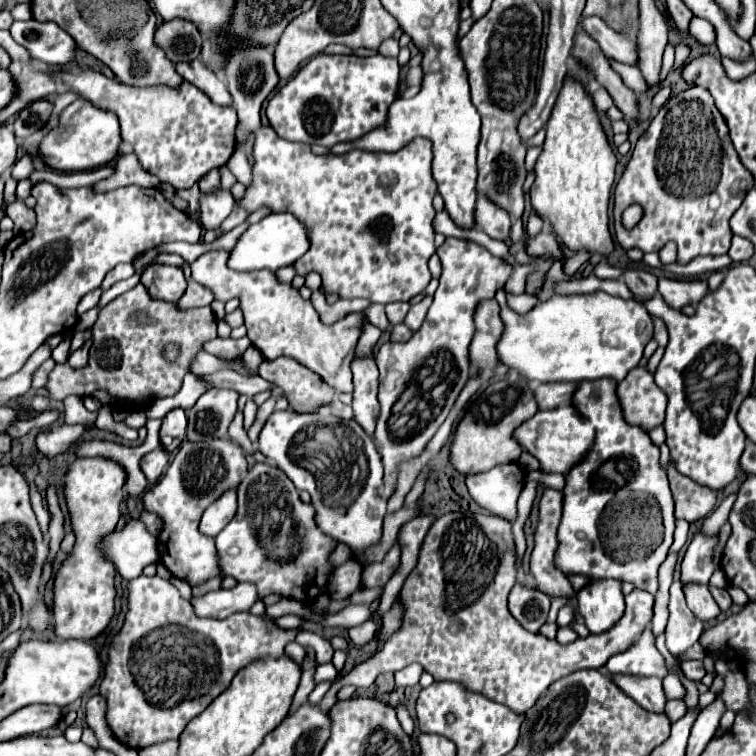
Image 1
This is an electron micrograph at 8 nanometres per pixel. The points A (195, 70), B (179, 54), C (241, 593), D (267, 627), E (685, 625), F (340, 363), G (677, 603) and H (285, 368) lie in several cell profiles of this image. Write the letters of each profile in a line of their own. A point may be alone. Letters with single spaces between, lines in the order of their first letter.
A
B
C
D
E G
F
H

